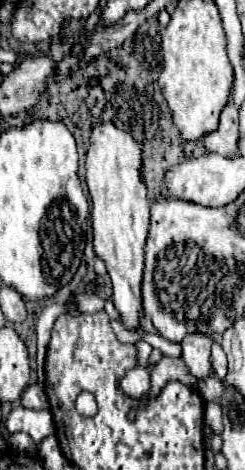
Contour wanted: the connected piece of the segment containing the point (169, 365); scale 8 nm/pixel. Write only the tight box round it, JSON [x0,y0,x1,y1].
[143,358,189,398]

